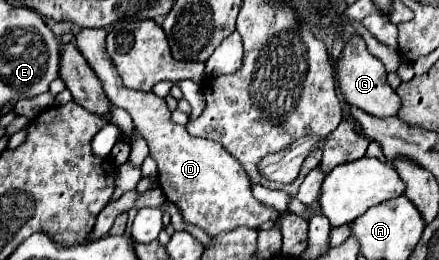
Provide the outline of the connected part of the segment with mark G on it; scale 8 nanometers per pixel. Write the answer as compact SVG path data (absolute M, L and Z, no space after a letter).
M360 36L352 38L346 44L342 56L336 62L338 62L338 72L336 74L338 74L340 92L344 92L348 104L354 104L356 108L362 108L364 112L368 112L368 114L372 114L376 118L388 118L388 116L398 114L402 102L400 102L398 94L386 82L384 64L366 50L366 42Z

